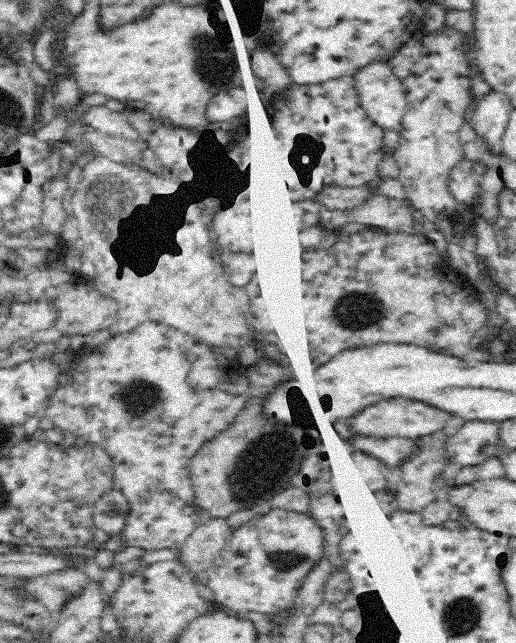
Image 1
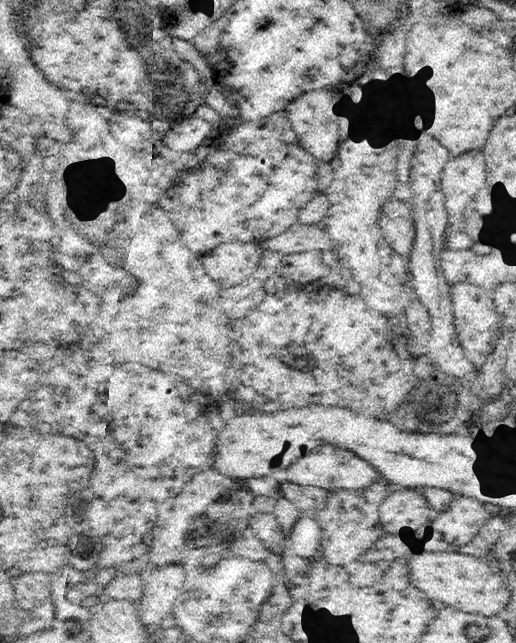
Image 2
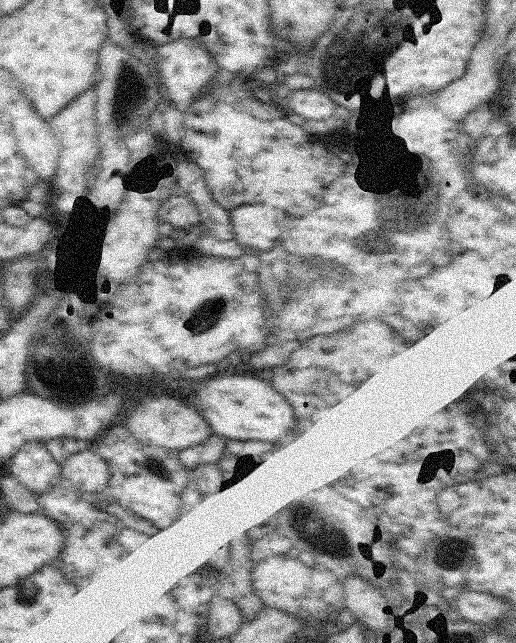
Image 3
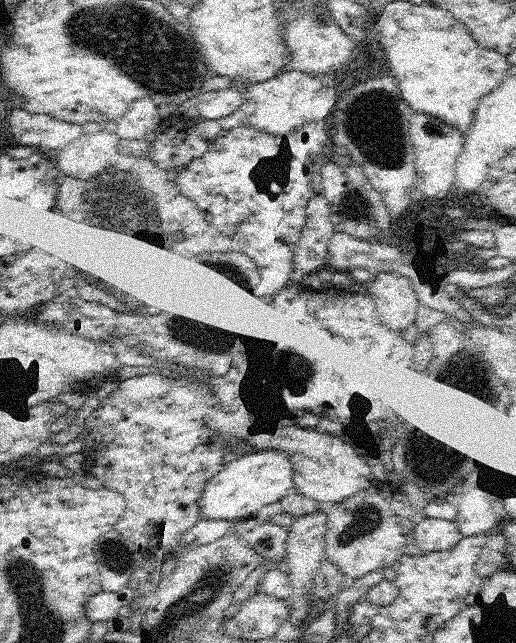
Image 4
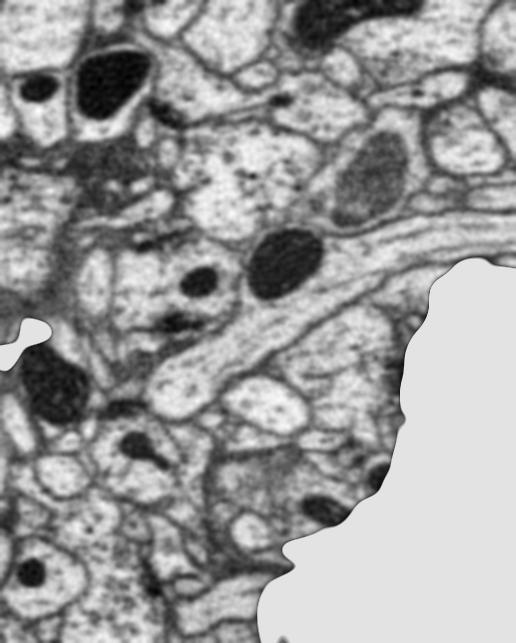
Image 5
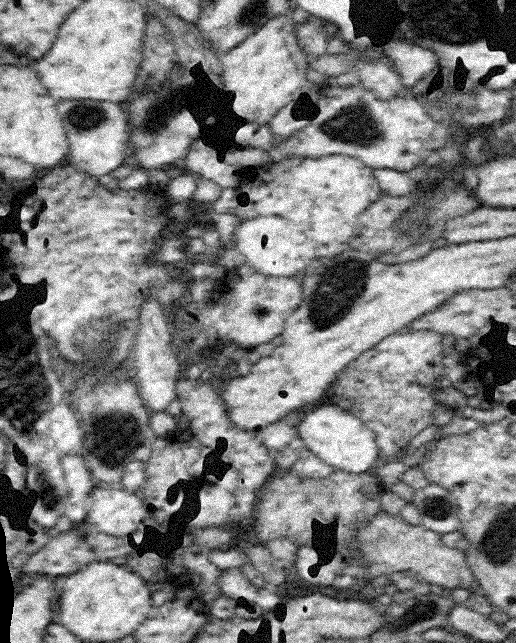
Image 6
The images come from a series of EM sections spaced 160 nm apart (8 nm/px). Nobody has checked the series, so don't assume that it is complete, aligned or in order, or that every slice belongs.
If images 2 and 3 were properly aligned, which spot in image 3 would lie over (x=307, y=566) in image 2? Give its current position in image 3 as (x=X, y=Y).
(x=217, y=566)

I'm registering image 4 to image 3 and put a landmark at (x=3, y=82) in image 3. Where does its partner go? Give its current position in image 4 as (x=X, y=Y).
(x=505, y=105)

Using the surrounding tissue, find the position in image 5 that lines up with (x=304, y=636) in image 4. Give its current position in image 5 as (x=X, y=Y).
(x=210, y=558)

